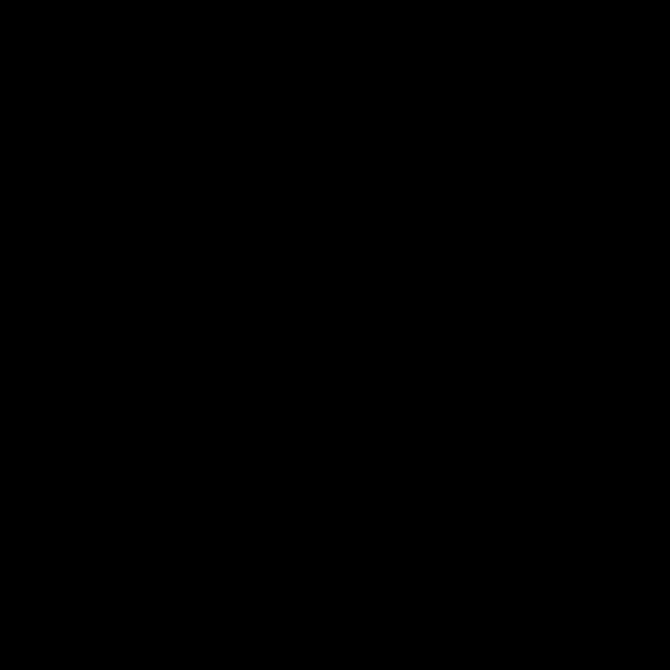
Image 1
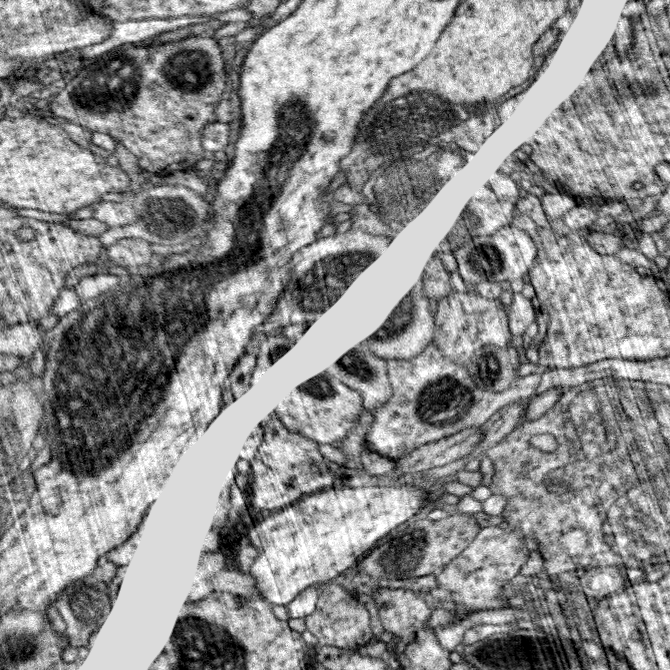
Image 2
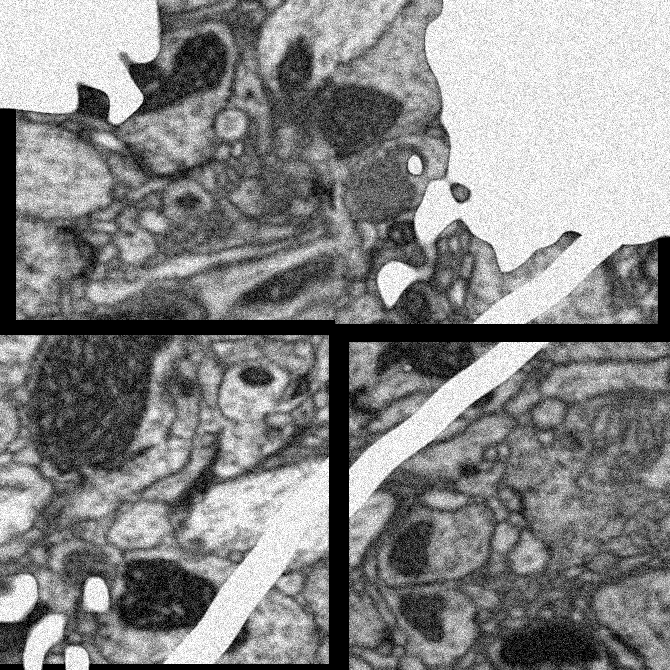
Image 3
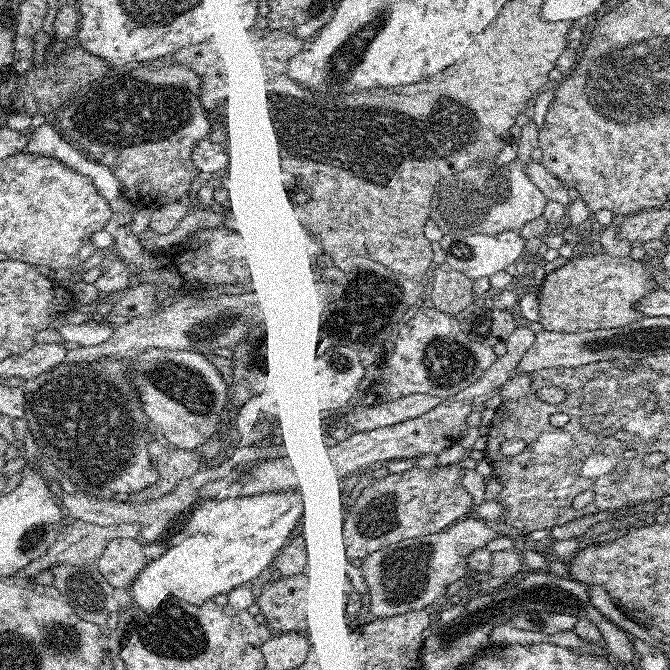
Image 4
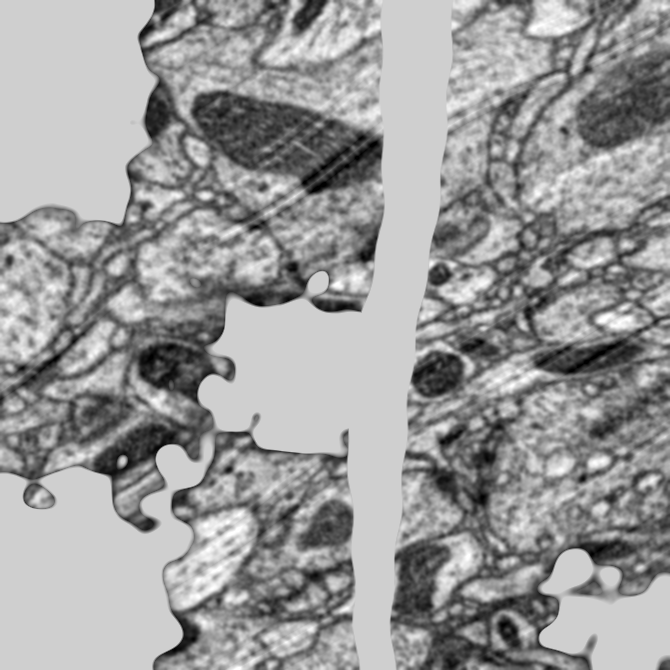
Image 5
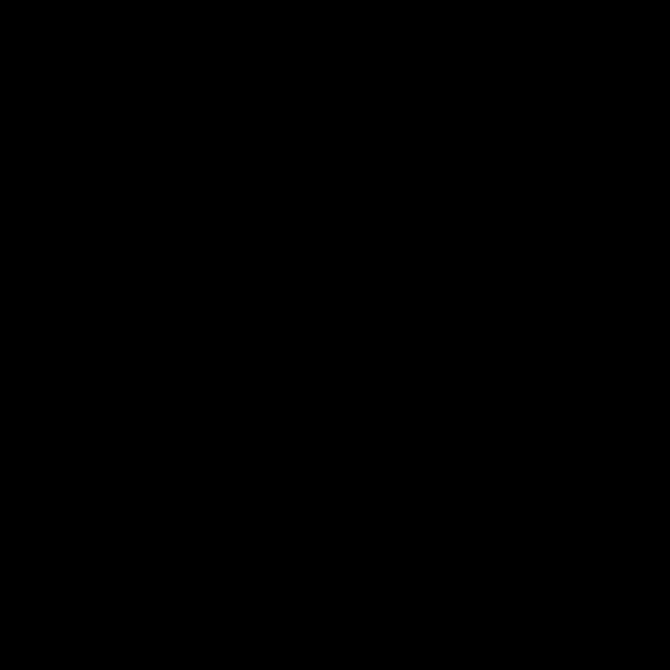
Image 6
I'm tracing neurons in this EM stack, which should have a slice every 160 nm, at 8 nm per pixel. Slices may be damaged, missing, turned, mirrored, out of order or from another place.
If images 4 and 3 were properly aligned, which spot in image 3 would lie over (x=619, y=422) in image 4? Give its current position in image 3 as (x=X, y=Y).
(x=640, y=472)

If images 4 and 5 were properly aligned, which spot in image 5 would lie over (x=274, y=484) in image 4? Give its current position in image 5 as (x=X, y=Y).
(x=259, y=481)

